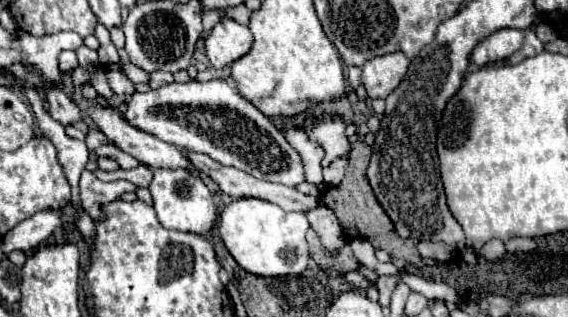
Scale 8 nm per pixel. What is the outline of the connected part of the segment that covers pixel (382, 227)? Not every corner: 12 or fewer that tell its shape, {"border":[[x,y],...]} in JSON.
{"border":[[354,143],[342,183],[320,201],[346,237],[364,237],[422,267],[366,177],[370,147]]}

